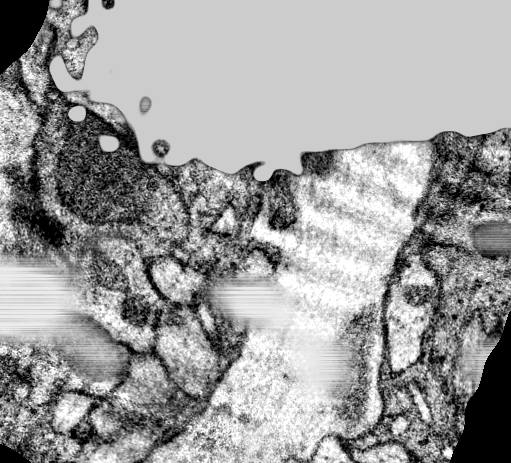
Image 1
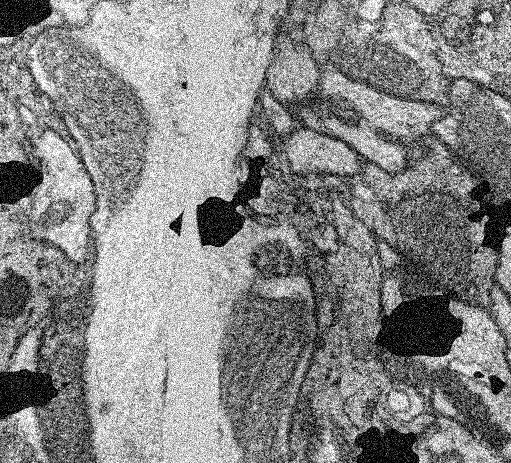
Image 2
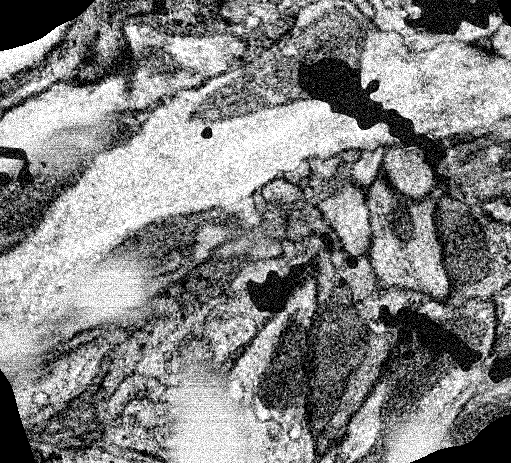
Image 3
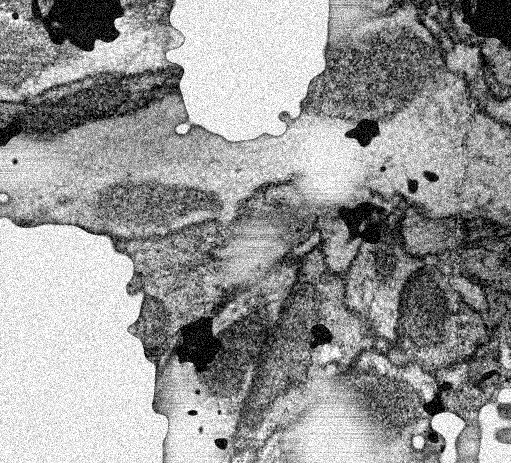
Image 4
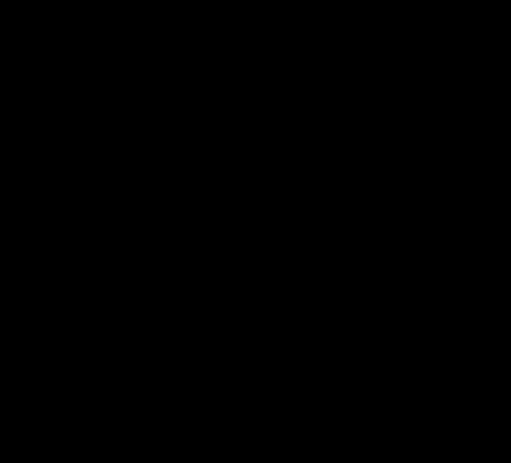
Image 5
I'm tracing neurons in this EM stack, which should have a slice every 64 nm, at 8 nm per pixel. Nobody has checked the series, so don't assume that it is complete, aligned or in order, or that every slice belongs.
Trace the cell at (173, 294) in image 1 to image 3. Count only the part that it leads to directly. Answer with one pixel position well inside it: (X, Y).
(348, 213)

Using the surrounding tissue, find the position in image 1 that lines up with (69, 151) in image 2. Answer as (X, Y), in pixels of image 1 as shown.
(394, 346)

